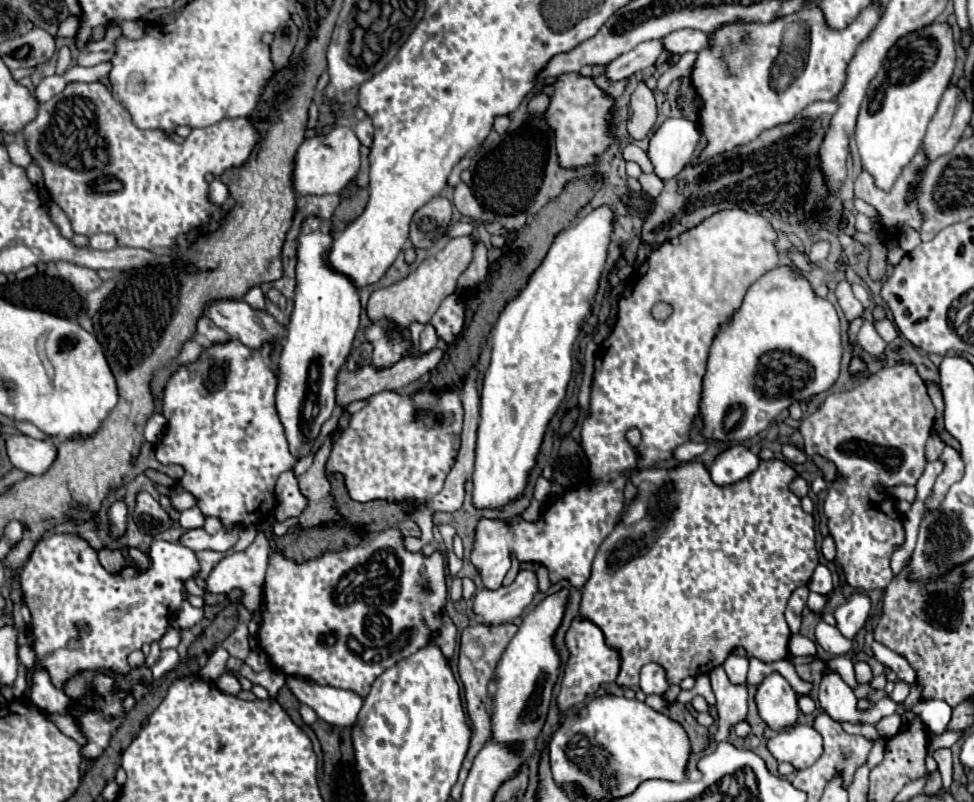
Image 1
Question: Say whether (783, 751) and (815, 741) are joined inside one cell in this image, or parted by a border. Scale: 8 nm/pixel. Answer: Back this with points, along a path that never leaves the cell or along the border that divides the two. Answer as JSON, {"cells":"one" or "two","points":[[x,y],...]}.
{"cells":"one","points":[[790,744]]}

